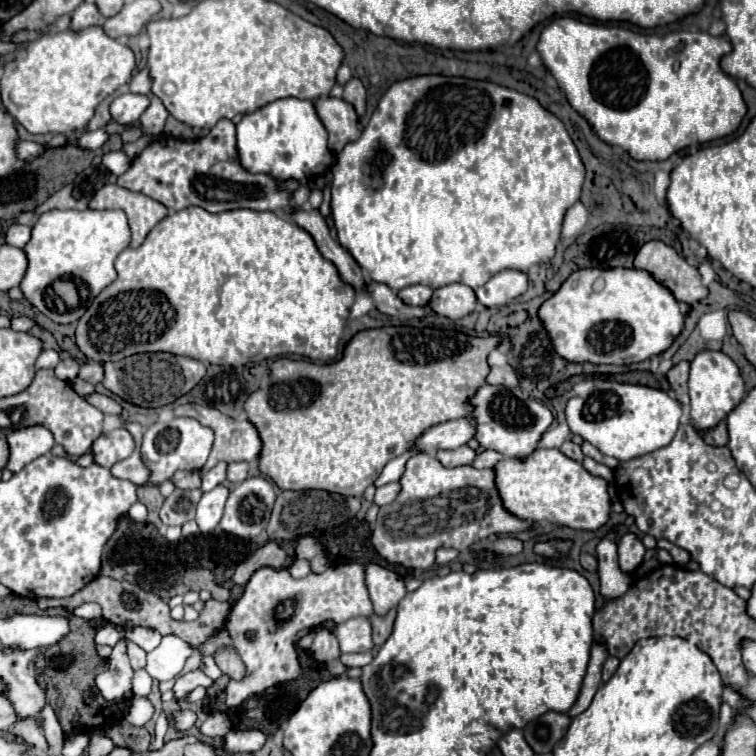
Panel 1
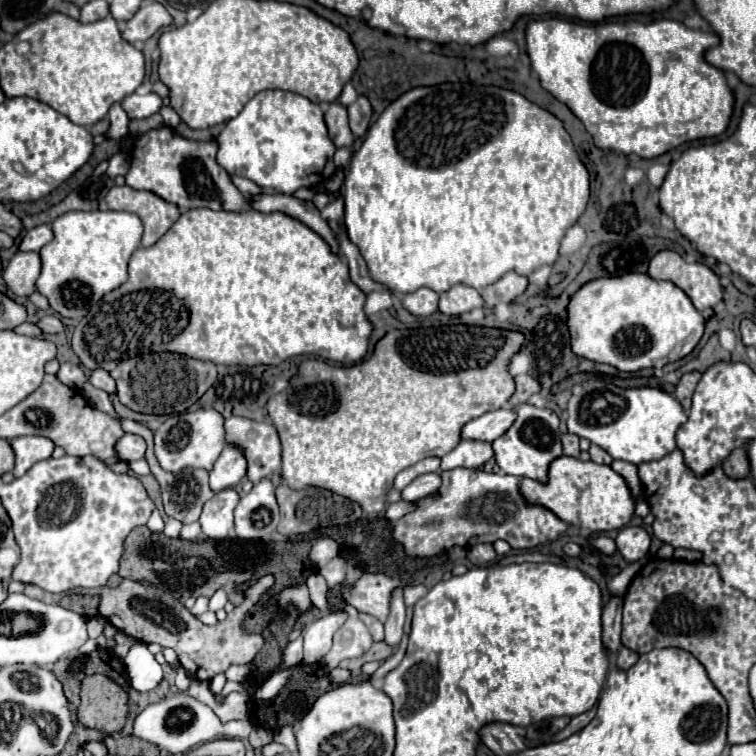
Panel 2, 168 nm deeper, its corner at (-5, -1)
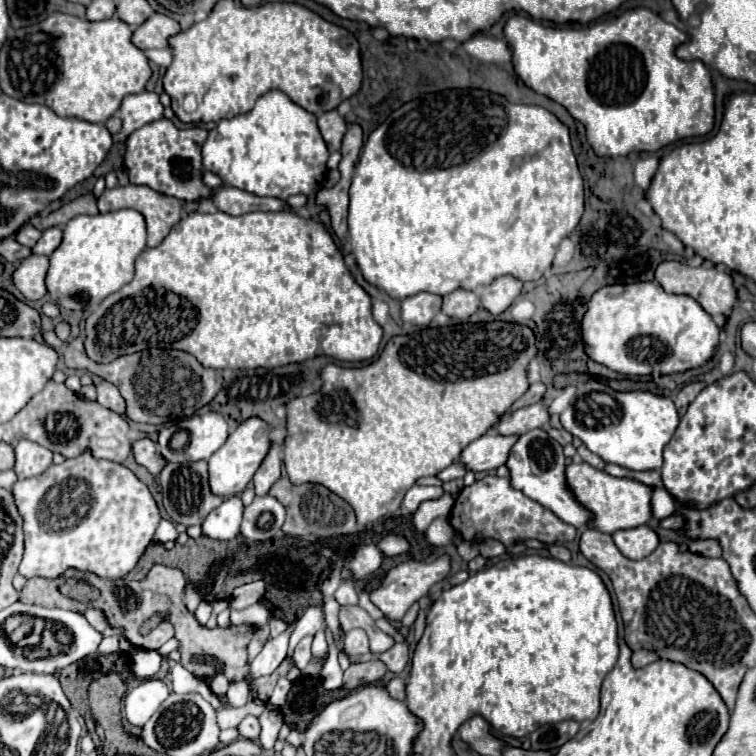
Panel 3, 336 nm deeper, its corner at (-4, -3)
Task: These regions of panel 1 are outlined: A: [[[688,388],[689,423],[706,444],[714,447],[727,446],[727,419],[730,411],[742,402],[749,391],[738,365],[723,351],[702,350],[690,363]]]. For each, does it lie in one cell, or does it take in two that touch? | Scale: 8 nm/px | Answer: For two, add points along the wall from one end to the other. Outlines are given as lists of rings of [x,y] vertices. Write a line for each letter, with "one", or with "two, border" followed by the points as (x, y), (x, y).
A: two, border (726, 421), (722, 420), (713, 428), (700, 434)

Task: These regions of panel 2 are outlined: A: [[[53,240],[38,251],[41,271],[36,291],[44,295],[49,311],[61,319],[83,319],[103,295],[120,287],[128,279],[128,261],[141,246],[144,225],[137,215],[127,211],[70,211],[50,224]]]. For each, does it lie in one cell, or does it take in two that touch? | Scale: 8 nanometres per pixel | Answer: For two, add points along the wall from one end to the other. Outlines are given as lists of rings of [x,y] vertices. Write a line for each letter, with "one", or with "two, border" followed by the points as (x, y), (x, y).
A: one

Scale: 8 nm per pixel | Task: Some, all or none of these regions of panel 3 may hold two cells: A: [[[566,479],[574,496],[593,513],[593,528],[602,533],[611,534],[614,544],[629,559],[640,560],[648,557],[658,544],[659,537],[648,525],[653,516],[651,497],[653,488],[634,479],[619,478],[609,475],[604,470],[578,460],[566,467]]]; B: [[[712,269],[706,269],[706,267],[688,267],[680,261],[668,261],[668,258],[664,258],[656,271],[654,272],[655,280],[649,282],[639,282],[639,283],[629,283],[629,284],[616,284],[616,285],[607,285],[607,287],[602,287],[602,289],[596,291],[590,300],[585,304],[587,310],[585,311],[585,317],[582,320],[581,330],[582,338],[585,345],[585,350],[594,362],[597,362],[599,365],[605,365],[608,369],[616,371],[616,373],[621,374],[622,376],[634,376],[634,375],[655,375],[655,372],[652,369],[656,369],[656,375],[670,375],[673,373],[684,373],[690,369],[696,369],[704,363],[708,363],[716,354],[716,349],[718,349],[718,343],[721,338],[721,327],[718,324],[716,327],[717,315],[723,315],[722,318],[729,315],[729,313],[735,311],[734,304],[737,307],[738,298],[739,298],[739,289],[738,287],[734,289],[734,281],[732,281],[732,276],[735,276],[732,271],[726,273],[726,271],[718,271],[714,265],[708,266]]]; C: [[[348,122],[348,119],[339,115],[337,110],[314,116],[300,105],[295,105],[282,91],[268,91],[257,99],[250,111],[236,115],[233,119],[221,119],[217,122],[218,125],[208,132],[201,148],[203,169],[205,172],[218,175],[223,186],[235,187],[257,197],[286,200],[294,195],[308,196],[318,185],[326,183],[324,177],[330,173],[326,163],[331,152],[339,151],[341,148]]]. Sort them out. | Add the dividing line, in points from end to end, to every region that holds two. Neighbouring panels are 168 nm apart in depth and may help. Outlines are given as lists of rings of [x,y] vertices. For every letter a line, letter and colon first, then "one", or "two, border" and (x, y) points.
A: two, border (647, 524), (644, 523), (631, 528), (619, 529), (611, 534)
B: two, border (655, 279), (667, 292), (691, 296), (715, 319)
C: two, border (317, 116), (316, 124), (318, 131), (330, 152)

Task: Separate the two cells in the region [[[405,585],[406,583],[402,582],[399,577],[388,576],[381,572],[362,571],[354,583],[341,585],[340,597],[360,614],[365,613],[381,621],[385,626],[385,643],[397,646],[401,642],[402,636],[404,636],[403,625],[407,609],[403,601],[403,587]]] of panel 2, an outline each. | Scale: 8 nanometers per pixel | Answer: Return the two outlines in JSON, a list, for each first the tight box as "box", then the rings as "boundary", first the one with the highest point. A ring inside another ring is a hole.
[{"box":[340,571,405,624],"boundary":[[[362,571],[354,583],[341,585],[340,597],[360,614],[365,613],[385,624],[393,589],[405,585],[399,577]]]},{"box":[385,586,406,646],"boundary":[[[402,586],[393,589],[390,600],[390,611],[388,611],[387,620],[385,620],[385,643],[397,646],[401,642],[403,625],[406,618],[406,606],[404,604],[404,590]]]}]

